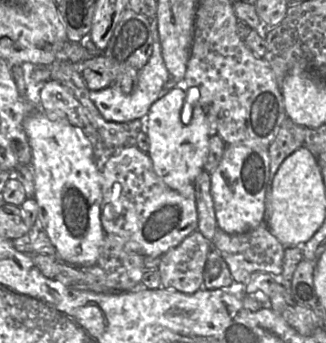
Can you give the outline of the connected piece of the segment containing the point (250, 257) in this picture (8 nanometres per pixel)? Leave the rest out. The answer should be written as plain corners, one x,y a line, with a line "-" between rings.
265,223
243,234
228,234
218,228
212,241
212,246
227,263
232,278
236,283
246,285
256,272
281,276
286,248
271,233
268,225

